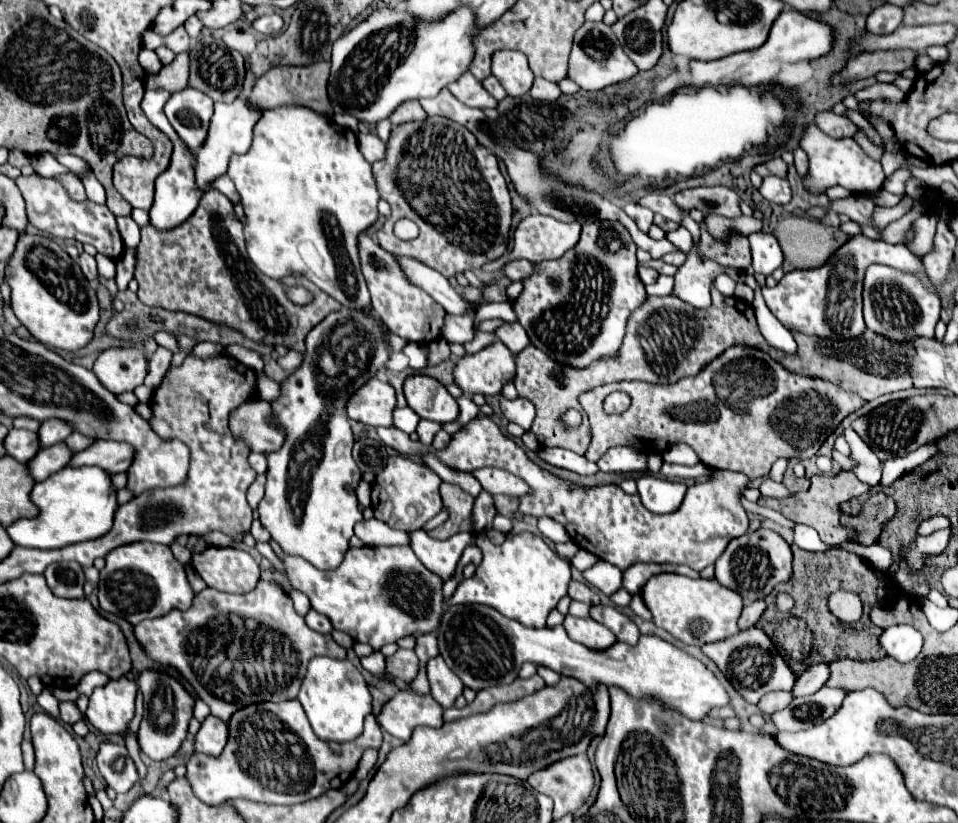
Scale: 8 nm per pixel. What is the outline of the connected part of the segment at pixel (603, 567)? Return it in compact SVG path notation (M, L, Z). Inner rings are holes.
M599 560L593 568L585 570L583 576L587 578L589 584L597 586L597 589L605 592L607 596L611 596L621 588L621 570L617 570L617 566L603 560Z

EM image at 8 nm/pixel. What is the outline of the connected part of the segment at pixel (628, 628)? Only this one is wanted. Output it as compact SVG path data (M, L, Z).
M597 604L597 606L591 606L591 618L601 622L603 626L607 626L619 642L625 642L625 644L637 644L639 640L639 628L635 626L635 622L621 614L619 610L615 610L613 606L603 606L603 604Z

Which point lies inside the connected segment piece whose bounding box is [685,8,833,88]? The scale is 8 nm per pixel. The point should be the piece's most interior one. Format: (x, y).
(794, 37)

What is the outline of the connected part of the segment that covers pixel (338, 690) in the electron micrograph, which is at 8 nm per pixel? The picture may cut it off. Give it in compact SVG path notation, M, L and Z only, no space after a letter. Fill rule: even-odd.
M315 656L309 662L299 690L299 702L313 726L313 732L327 742L349 742L363 730L363 718L371 714L371 694L365 678L349 660Z

